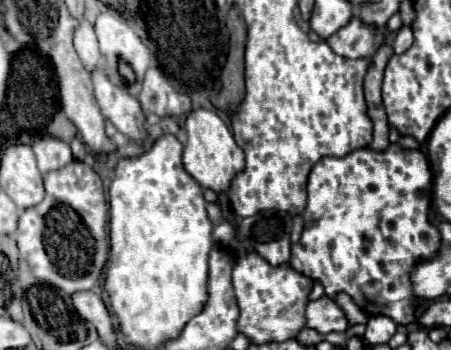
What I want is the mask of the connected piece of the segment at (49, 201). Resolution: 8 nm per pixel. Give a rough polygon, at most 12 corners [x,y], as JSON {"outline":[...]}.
{"outline":[[86,163],[46,173],[20,257],[68,295],[108,259],[108,205]]}

